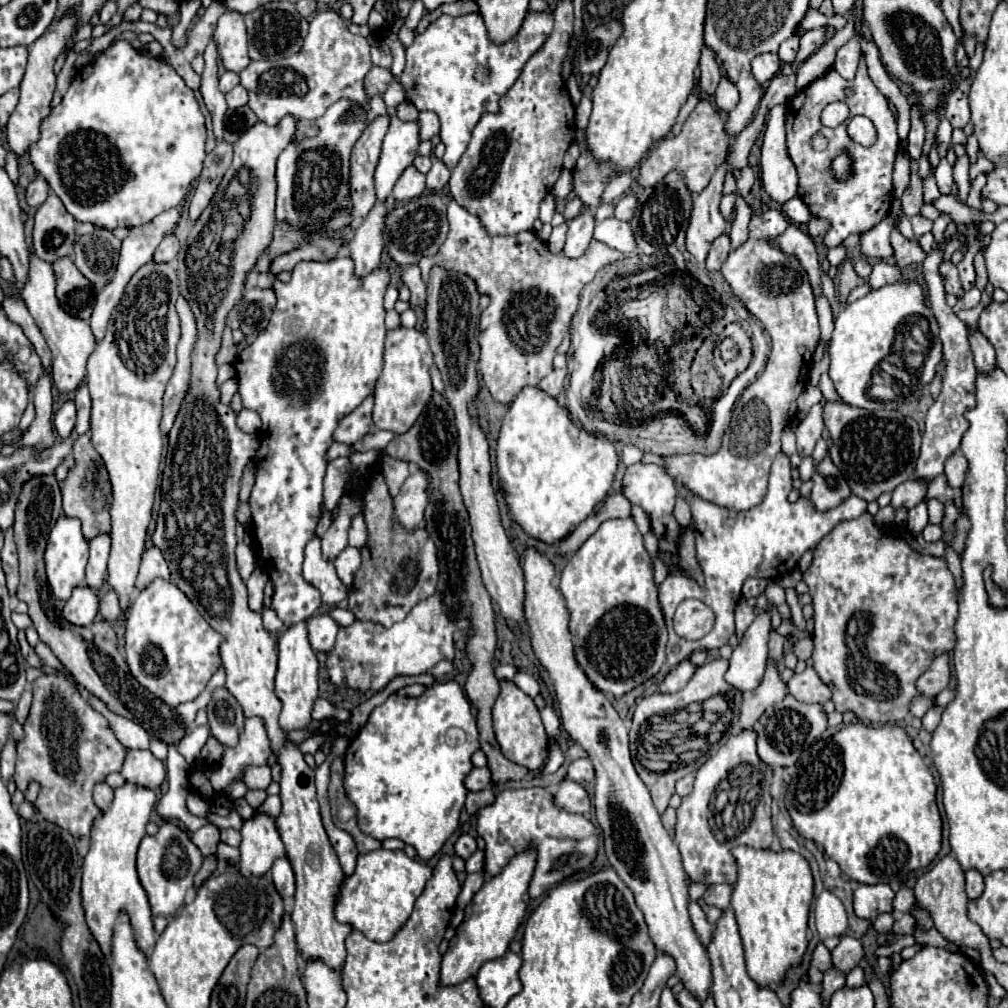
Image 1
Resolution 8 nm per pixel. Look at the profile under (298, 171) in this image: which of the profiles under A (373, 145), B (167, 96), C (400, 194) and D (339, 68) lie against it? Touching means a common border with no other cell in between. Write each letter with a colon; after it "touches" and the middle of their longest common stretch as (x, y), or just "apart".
A: touches (347, 183)
B: apart
C: apart
D: touches (332, 104)

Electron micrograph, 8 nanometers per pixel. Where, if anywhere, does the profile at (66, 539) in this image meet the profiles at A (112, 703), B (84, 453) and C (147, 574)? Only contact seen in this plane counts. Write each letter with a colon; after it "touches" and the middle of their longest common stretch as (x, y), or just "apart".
A: touches (44, 559)
B: touches (80, 525)
C: apart

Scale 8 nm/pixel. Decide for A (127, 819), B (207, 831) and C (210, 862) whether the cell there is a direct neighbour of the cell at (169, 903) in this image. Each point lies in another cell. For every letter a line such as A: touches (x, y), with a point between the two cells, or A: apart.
A: touches (139, 878)
B: touches (195, 845)
C: touches (196, 873)

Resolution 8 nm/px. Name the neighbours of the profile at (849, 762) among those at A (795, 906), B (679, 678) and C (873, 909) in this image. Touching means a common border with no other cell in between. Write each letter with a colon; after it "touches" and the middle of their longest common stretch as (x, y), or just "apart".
A: apart
B: apart
C: touches (876, 884)

